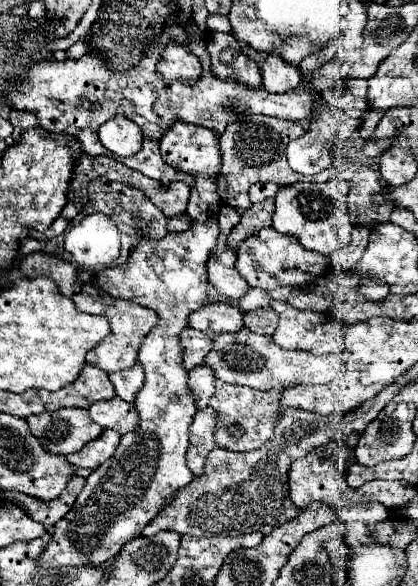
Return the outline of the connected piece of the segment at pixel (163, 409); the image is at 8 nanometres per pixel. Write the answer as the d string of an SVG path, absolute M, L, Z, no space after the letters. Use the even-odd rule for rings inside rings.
M176 122L162 136L160 150L164 160L176 170L196 176L186 210L192 218L192 228L180 234L168 234L158 242L140 240L124 266L106 268L96 274L96 284L102 292L138 302L160 316L158 326L142 340L138 356L138 362L146 370L146 382L134 400L140 424L134 432L124 434L116 454L88 476L72 510L52 528L54 538L38 558L38 566L100 566L112 562L120 548L132 538L138 538L146 524L194 478L186 464L186 452L188 428L198 408L194 408L188 372L182 366L180 332L188 326L188 316L208 302L206 262L220 234L218 214L222 206L216 192L216 178L222 164L218 140L218 134L212 130L184 122Z

